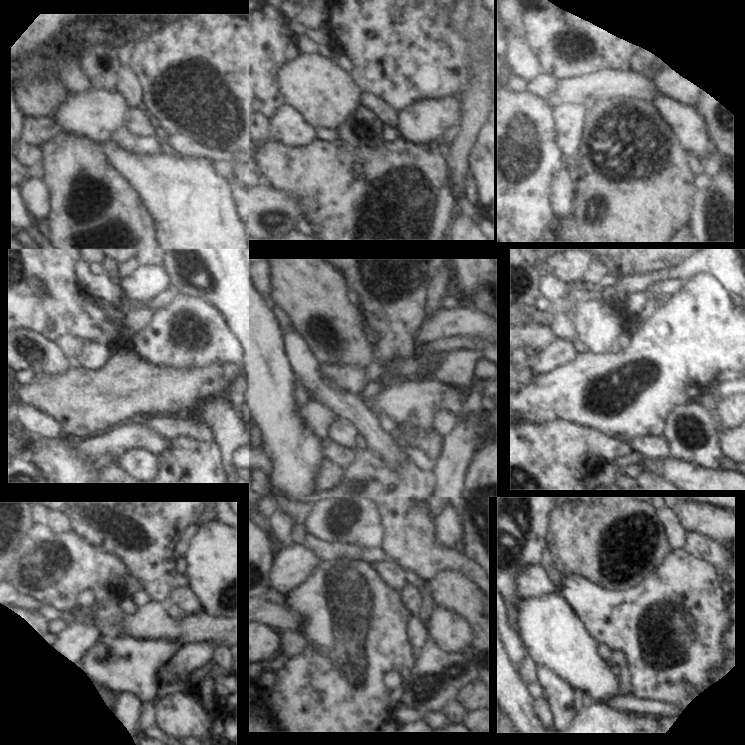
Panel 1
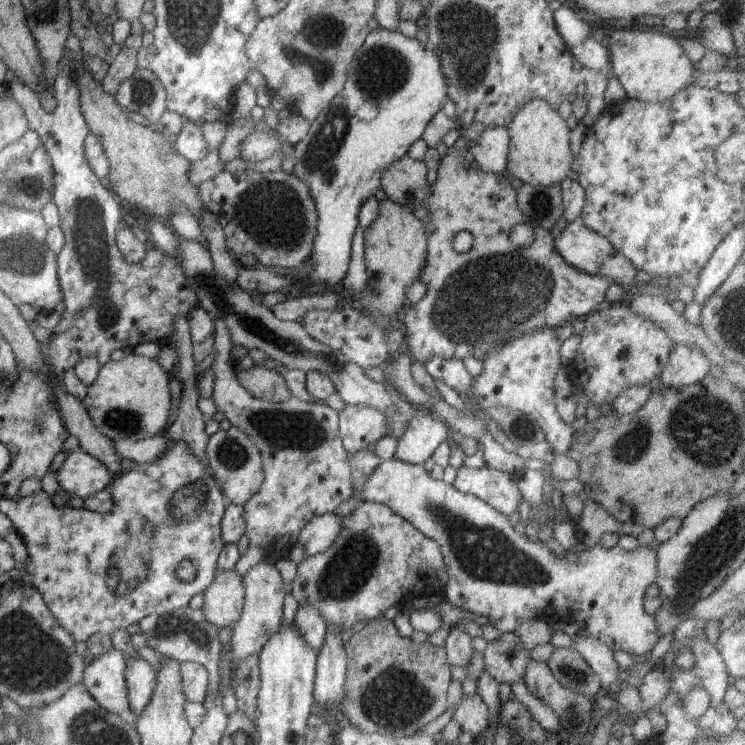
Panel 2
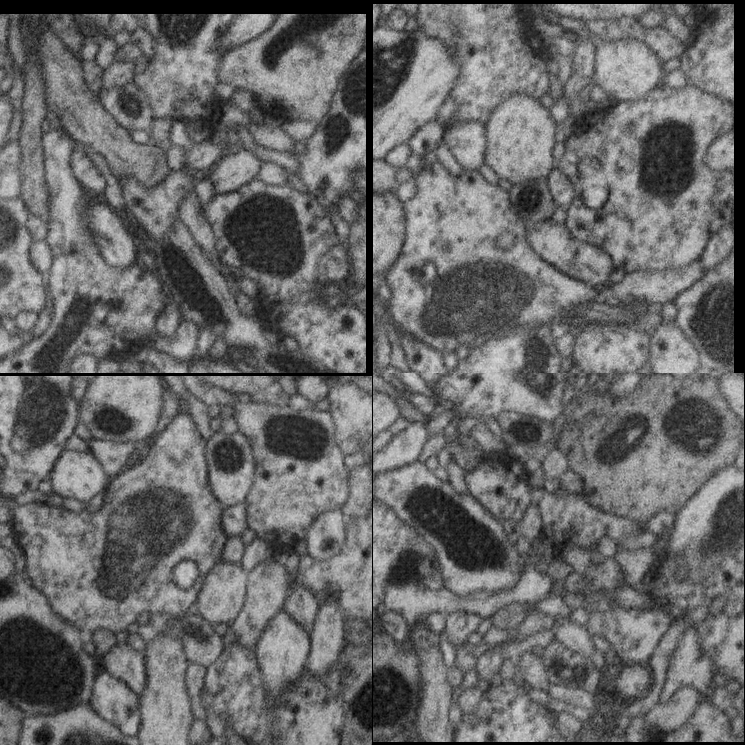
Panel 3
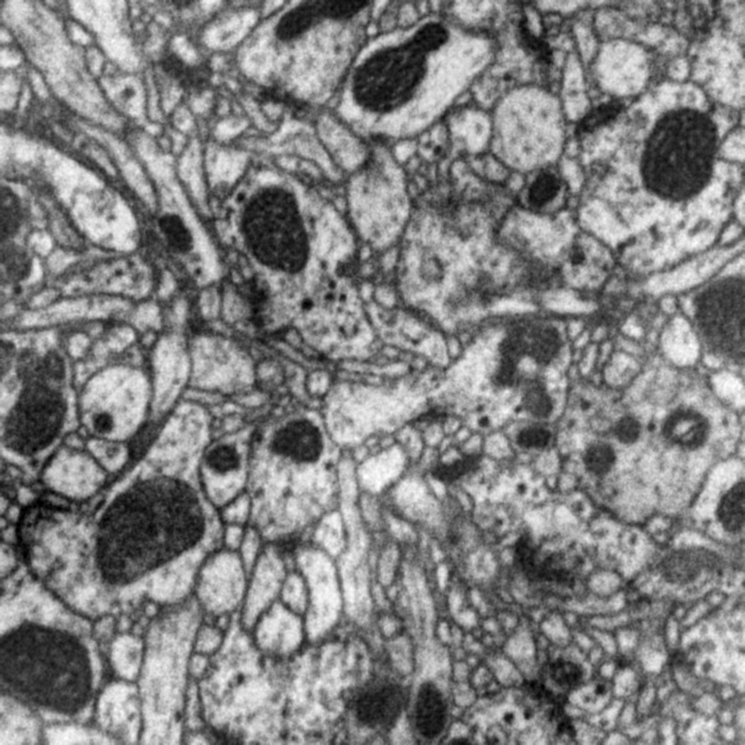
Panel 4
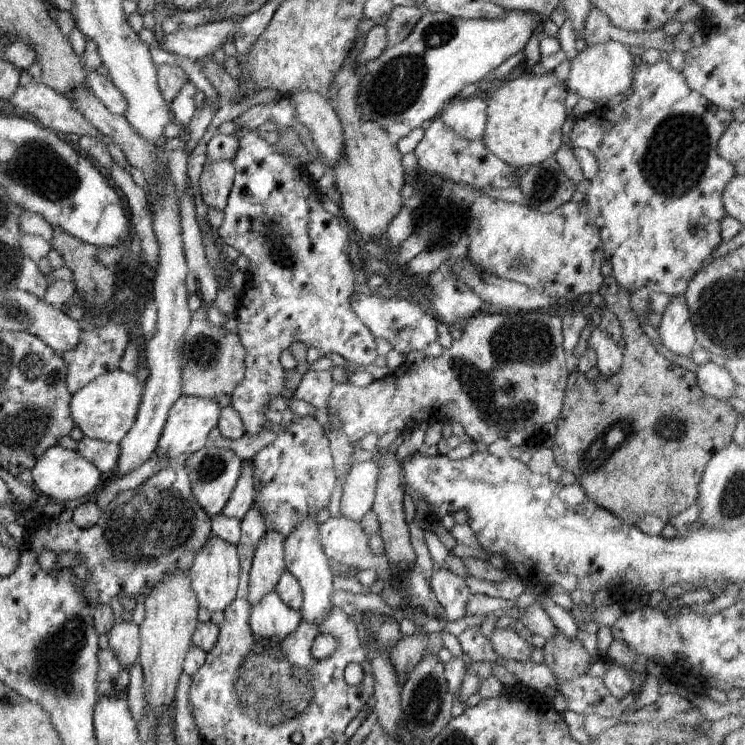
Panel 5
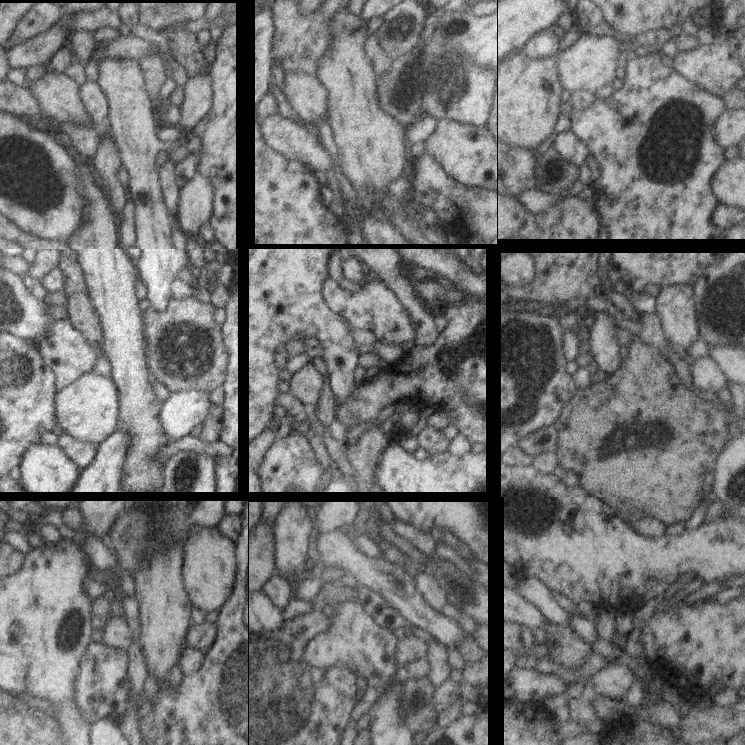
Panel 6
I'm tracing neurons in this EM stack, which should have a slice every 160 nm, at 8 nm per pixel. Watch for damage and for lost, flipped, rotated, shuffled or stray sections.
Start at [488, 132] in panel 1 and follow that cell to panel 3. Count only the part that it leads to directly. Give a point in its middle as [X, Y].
[603, 351]

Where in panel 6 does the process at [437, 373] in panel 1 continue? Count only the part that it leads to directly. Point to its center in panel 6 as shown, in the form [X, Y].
[342, 508]

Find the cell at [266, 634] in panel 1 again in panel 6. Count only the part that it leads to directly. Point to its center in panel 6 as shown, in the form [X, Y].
[46, 472]

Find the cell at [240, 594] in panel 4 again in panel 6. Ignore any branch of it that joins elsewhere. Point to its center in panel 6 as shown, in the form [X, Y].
[209, 560]

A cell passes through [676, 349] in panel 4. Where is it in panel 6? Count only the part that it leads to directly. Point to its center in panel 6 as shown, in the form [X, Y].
[675, 306]

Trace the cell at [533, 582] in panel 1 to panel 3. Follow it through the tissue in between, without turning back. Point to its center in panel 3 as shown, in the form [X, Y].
[301, 605]

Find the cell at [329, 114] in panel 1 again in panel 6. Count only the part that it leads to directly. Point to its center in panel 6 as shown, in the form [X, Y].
[523, 106]

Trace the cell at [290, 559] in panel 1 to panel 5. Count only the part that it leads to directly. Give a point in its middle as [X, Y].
[103, 455]

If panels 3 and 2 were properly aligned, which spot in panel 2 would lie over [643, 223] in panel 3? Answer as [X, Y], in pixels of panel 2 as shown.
[654, 220]

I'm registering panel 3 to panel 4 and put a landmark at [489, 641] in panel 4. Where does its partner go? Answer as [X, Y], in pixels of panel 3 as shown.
[487, 637]

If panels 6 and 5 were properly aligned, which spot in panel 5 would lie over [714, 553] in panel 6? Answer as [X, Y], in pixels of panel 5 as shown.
[707, 553]

